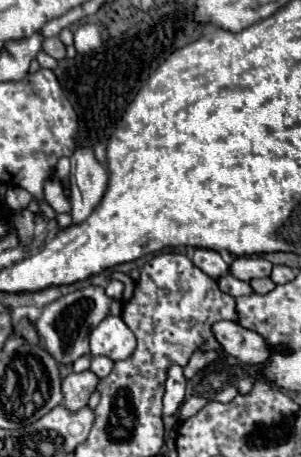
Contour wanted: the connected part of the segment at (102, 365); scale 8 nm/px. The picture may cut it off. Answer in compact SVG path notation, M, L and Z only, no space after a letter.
M94 356L94 358L92 358L92 364L90 364L90 370L92 370L98 378L104 378L104 376L110 374L112 366L114 366L114 362L112 362L110 358L106 358L106 356Z

